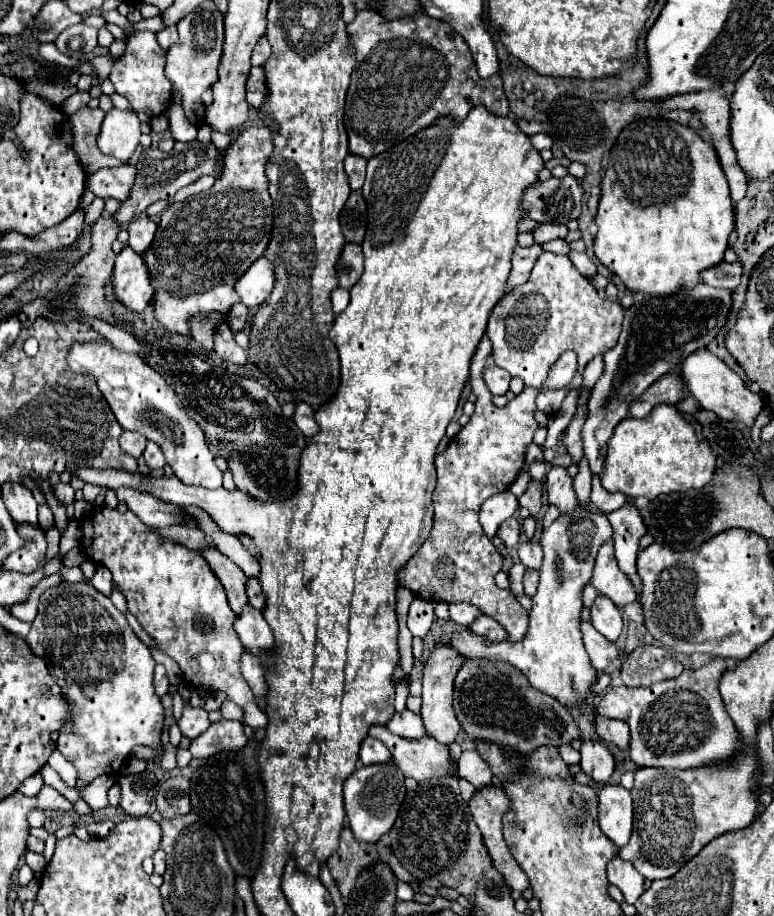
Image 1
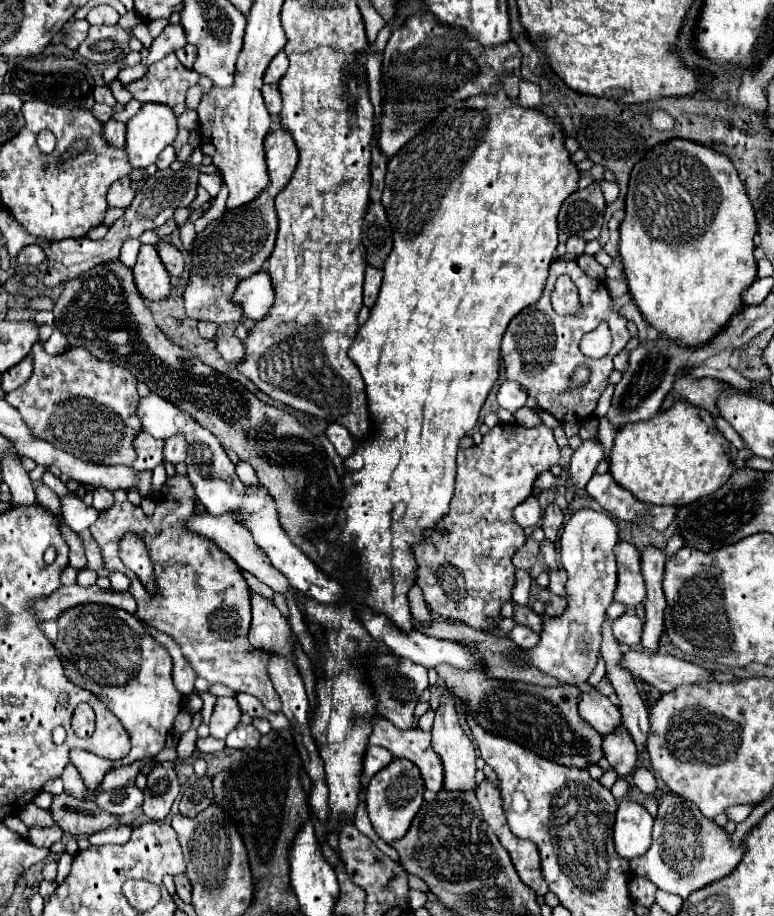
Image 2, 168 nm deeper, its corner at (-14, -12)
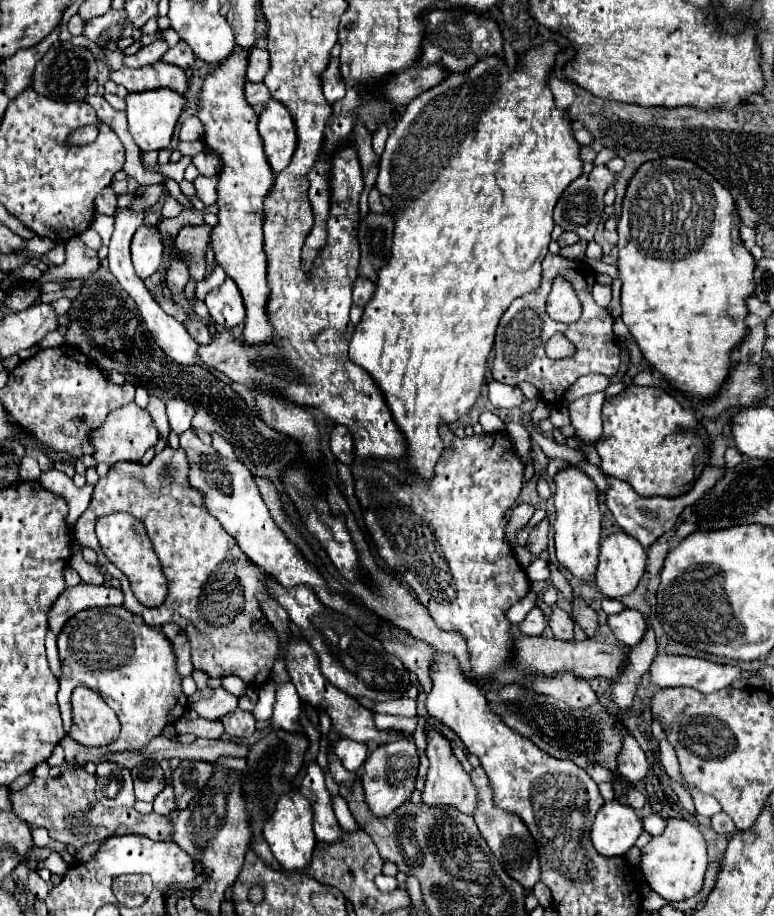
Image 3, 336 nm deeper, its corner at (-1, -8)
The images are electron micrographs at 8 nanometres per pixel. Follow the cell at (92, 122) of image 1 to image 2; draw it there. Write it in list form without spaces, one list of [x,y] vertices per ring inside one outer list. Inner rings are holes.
[[[116,119],[106,121],[106,125],[104,125],[104,137],[112,145],[116,145],[116,147],[124,147],[124,141],[126,141],[126,123],[120,123]]]

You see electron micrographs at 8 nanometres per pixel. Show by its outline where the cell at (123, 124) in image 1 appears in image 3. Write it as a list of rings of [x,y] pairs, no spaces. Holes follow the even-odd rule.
[[[153,89],[153,91],[145,91],[145,93],[129,93],[125,97],[127,101],[127,125],[129,125],[129,133],[133,137],[133,141],[137,143],[137,147],[145,153],[145,151],[153,151],[153,149],[167,149],[175,123],[181,115],[183,109],[183,97],[169,91],[169,89]]]

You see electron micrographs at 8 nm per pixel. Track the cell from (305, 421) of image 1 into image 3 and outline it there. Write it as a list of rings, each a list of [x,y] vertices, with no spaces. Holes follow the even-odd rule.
[[[335,425],[335,429],[329,435],[329,447],[331,447],[333,455],[341,463],[345,463],[345,465],[351,465],[353,463],[355,449],[353,449],[353,439],[351,439],[351,433],[349,433],[347,427]]]

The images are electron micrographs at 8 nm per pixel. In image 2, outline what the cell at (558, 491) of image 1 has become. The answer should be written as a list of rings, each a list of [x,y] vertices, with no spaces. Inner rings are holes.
[[[586,439],[574,451],[570,461],[570,479],[578,489],[584,489],[588,479],[594,475],[598,463],[606,459],[606,449],[600,439]]]

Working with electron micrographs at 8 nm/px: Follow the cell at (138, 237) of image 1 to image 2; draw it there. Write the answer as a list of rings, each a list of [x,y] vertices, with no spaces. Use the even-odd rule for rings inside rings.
[[[158,243],[156,247],[158,247],[160,259],[162,259],[162,263],[166,265],[168,273],[170,273],[172,277],[182,279],[182,275],[184,275],[184,267],[186,267],[182,253],[180,253],[174,245],[170,245],[170,243]]]

